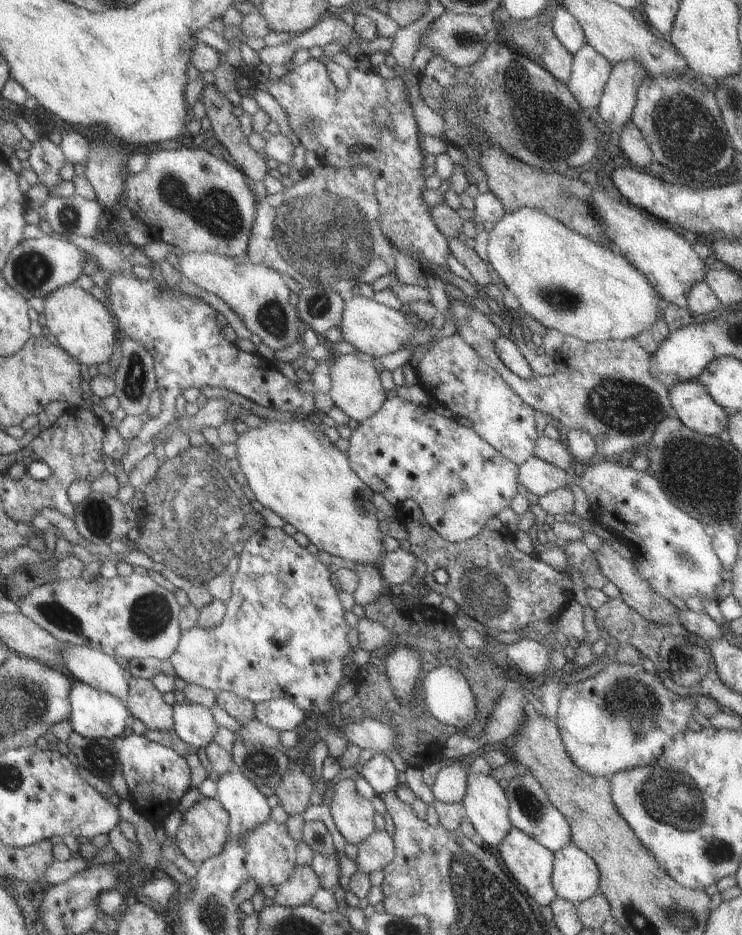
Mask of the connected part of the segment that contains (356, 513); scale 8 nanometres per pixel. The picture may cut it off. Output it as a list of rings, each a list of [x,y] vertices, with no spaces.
[[[313,416],[303,417],[301,420],[291,417],[288,420],[262,417],[260,426],[249,427],[239,435],[238,440],[234,442],[238,454],[236,458],[242,474],[248,480],[250,490],[262,506],[275,512],[288,524],[292,524],[298,532],[305,534],[321,554],[328,552],[357,565],[372,564],[379,567],[384,562],[386,552],[382,540],[387,534],[379,528],[377,508],[372,502],[373,493],[350,468],[346,453],[328,439]]]

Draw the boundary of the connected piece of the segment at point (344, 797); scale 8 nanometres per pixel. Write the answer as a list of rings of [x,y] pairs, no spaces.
[[[341,775],[333,784],[330,812],[336,828],[347,843],[357,845],[376,830],[372,801],[362,798],[356,790],[357,776]]]

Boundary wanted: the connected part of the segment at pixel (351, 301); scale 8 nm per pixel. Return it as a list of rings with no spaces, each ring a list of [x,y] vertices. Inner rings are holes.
[[[352,294],[345,295],[344,310],[338,326],[344,341],[374,358],[396,352],[402,346],[408,346],[414,338],[414,330],[421,329],[420,325],[410,322],[408,316],[402,314],[400,310],[394,310],[374,299]]]

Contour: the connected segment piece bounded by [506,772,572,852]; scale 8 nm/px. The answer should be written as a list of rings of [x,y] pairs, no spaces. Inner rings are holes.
[[[525,772],[524,776],[517,775],[508,781],[506,789],[508,797],[508,818],[513,828],[518,828],[532,836],[536,842],[545,846],[548,850],[556,852],[563,846],[570,845],[572,836],[568,820],[562,812],[556,810],[542,784],[532,776],[530,772]]]

